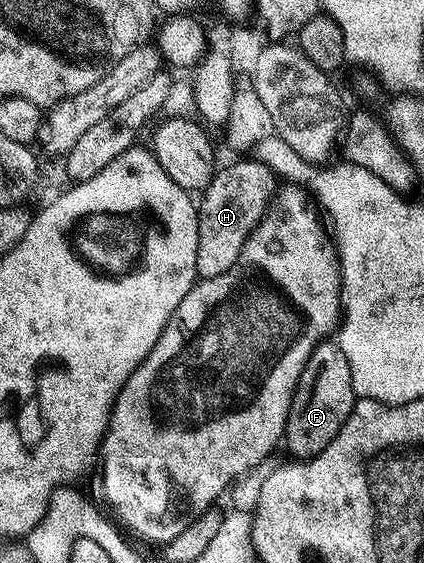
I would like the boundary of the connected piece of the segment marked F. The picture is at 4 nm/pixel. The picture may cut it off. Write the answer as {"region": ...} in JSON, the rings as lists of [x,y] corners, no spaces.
{"region":[[[338,341],[318,342],[301,372],[289,408],[285,431],[285,446],[287,442],[287,450],[291,453],[288,455],[295,460],[306,460],[329,448],[329,440],[341,432],[356,401],[349,360],[345,360],[345,352],[341,352]]]}

